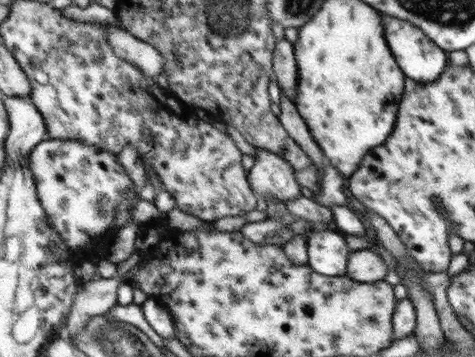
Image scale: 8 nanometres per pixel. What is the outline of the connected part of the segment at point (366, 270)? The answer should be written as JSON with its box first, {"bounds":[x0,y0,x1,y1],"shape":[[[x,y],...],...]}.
{"bounds":[345,249,388,283],"shape":[[[369,249],[352,250],[345,277],[354,281],[375,283],[384,280],[388,265],[380,254]]]}

